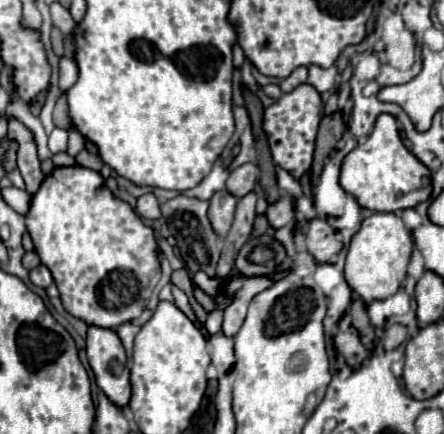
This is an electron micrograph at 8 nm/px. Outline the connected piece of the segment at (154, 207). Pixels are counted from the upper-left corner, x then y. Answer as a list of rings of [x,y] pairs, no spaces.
[[[142,194],[138,200],[136,200],[136,210],[142,218],[148,218],[148,220],[156,220],[160,218],[160,206],[158,206],[158,200],[154,194]]]

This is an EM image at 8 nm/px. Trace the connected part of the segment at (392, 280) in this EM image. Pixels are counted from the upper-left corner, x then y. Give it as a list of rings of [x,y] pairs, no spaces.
[[[376,212],[364,218],[362,228],[354,234],[346,254],[346,280],[364,302],[384,300],[396,294],[406,280],[406,268],[412,254],[412,234],[400,216],[392,212]]]

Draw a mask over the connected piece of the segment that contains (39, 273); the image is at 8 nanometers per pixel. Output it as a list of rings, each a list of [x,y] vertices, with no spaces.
[[[38,266],[34,270],[30,270],[30,280],[34,286],[40,286],[40,288],[48,288],[52,284],[52,274],[46,266]]]

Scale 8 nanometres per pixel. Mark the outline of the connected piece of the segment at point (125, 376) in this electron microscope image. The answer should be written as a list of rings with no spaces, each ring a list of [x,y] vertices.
[[[88,326],[86,356],[96,384],[116,406],[126,406],[130,400],[130,370],[118,334],[110,328]]]

